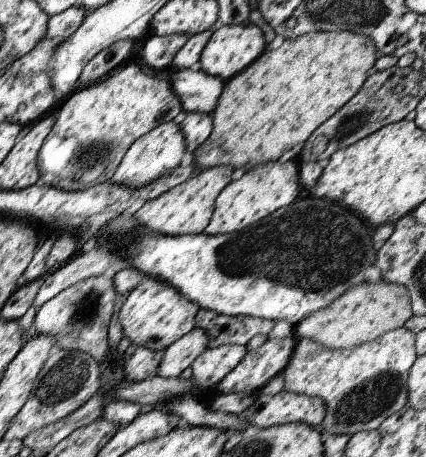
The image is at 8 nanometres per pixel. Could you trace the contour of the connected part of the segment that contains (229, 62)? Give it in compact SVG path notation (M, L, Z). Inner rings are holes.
M247 22L245 24L231 24L221 26L213 32L200 57L201 70L207 75L217 76L221 80L228 81L233 76L248 68L266 50L265 36L263 30Z

